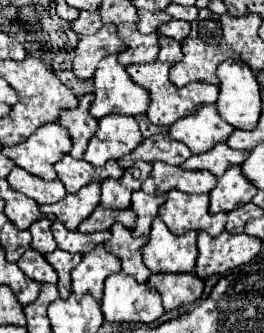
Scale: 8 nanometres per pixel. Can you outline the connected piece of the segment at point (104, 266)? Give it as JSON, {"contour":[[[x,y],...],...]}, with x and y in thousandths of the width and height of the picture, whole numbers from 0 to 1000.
{"contour":[[[360,736],[360,748],[345,748],[345,760],[322,760],[307,790],[269,814],[269,874],[284,880],[284,892],[345,880],[367,904],[383,904],[390,844],[443,814],[458,814],[458,784],[405,760],[390,736]]]}

